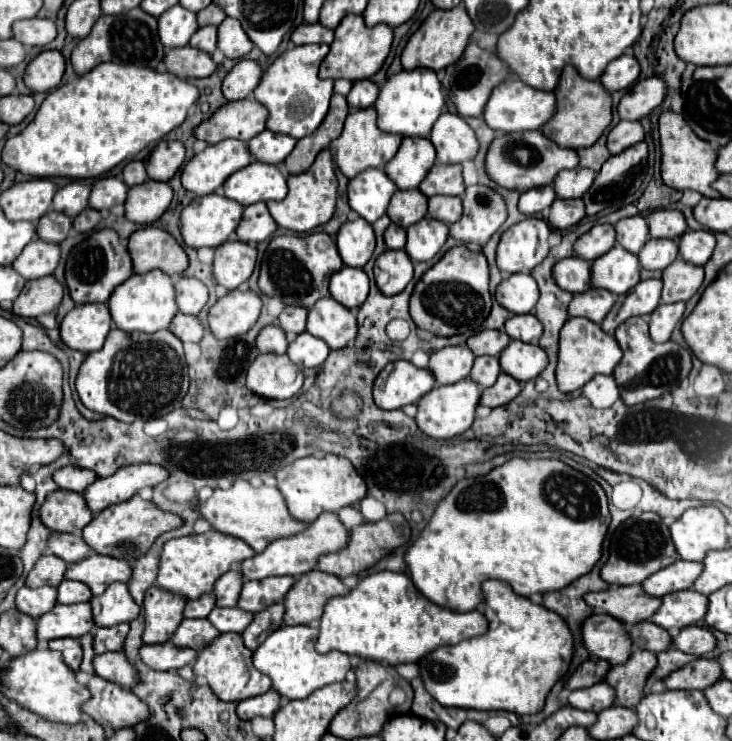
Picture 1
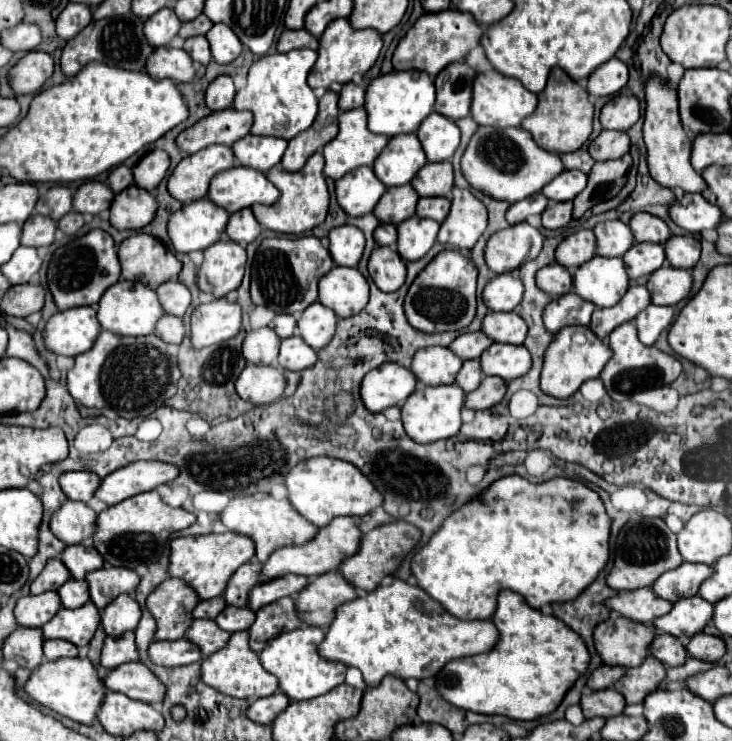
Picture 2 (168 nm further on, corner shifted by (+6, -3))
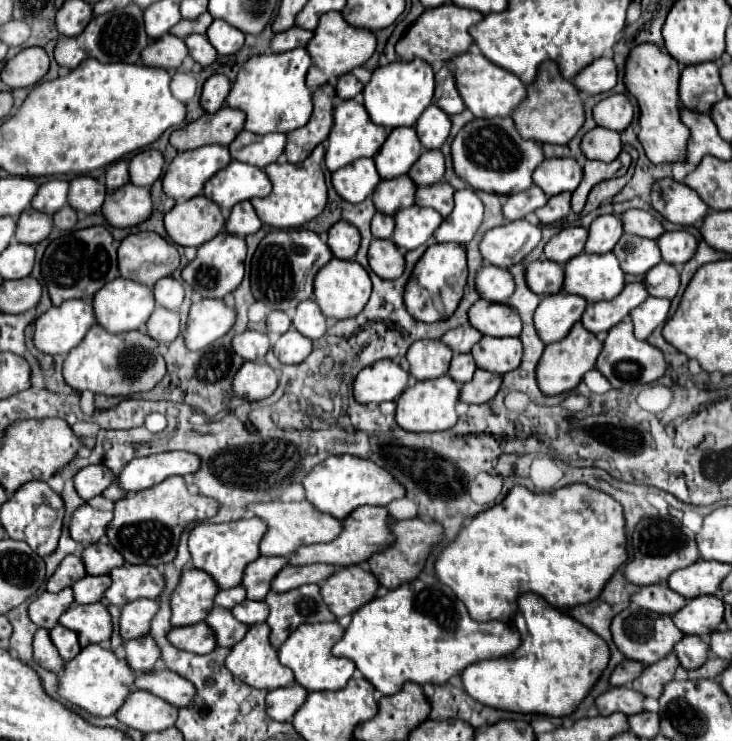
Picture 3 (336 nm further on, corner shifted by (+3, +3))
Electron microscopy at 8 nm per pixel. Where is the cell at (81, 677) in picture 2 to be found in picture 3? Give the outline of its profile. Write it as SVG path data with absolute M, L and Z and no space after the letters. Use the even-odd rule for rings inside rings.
M89 645L79 651L79 655L63 665L63 671L57 675L57 693L67 699L71 705L95 715L109 717L115 715L117 709L127 699L135 673L123 659L117 659L109 649L101 645Z

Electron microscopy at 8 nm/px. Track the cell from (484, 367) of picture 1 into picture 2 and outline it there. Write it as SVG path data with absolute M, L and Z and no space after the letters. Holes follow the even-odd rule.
M470 359L470 361L462 363L462 369L456 375L456 385L460 385L464 389L464 393L470 393L480 385L482 377L484 377L484 373L480 369L480 361Z

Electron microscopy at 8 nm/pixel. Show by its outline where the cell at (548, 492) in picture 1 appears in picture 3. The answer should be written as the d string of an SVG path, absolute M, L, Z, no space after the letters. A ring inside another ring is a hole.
M573 483L573 485L565 485L561 489L555 489L551 493L533 493L529 491L525 485L513 485L511 491L507 493L507 497L501 503L495 503L493 507L477 513L475 517L467 519L467 523L461 527L459 535L455 537L453 543L449 543L439 557L435 559L435 575L441 583L445 583L447 587L453 589L453 593L465 603L471 619L475 621L507 621L511 623L513 613L517 611L517 597L521 593L537 593L539 597L543 597L545 601L549 601L553 607L575 607L581 603L589 603L593 599L597 599L597 595L601 593L601 587L609 581L609 577L615 573L617 567L621 567L627 561L627 551L625 551L625 519L623 519L623 507L607 493L593 489L585 483Z

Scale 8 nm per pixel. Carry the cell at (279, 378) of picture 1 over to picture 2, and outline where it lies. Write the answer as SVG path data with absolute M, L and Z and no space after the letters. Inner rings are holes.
M248 365L236 379L236 393L252 405L266 405L280 399L286 379L278 367Z

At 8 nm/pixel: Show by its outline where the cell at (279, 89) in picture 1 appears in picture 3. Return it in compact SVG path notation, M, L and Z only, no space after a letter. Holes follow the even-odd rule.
M297 47L285 53L255 55L237 73L237 81L231 87L227 105L245 111L247 115L245 129L251 133L267 135L273 131L281 131L281 133L295 131L303 127L313 113L311 91L305 85L305 75L309 65L311 65L311 57L305 47L303 49Z

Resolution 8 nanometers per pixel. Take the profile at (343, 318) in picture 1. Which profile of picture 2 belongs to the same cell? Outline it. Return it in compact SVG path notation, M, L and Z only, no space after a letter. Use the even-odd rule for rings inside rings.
M316 301L298 317L296 327L298 327L300 337L314 351L318 351L330 343L330 337L334 337L336 323L338 323L338 317L334 315L334 311L330 311L328 307Z

